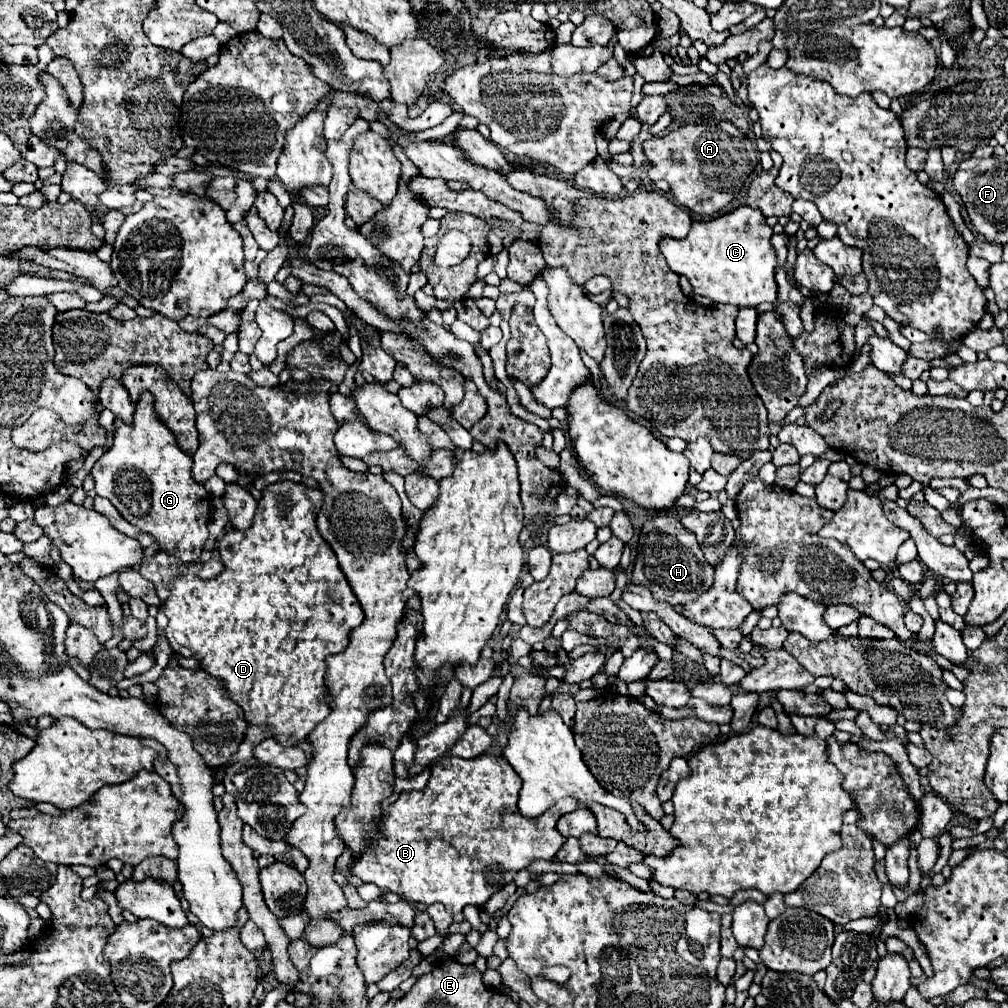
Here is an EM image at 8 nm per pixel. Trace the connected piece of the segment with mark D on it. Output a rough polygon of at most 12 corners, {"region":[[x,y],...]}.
{"region":[[262,490],[174,580],[174,652],[284,746],[330,714],[326,656],[364,620],[316,528]]}

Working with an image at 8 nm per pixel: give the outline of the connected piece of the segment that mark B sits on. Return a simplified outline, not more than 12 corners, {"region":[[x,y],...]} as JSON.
{"region":[[442,756],[352,874],[450,914],[552,860],[502,756]]}

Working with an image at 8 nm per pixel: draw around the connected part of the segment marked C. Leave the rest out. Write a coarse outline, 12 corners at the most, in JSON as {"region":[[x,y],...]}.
{"region":[[750,206],[660,252],[718,304],[776,300],[772,228]]}

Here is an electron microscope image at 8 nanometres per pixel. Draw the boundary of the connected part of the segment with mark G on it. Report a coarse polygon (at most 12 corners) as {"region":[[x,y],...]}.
{"region":[[152,392],[90,472],[162,550],[198,562],[212,498]]}

